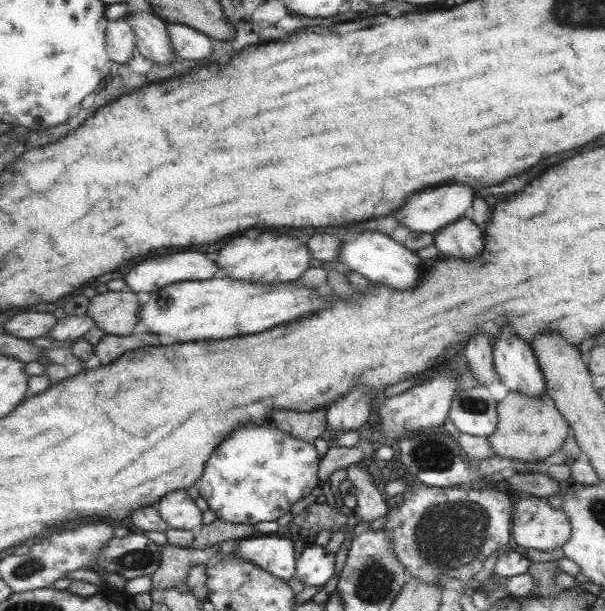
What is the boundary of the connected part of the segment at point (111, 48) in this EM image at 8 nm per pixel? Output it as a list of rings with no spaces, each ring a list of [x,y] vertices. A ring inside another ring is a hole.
[[[123,17],[109,21],[105,25],[105,30],[103,31],[103,39],[106,39],[106,47],[103,47],[105,55],[109,55],[109,61],[120,67],[132,57],[135,34],[131,27],[125,23]]]

